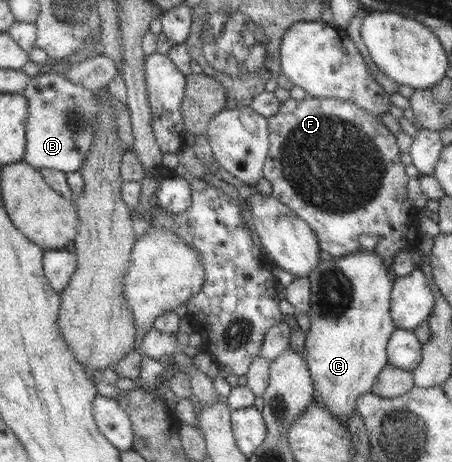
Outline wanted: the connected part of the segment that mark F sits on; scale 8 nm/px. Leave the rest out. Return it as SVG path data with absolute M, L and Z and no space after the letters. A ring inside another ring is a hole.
M289 98L269 119L271 149L264 176L272 182L272 195L311 226L319 238L320 251L335 258L363 251L373 253L387 266L388 276L394 280L391 266L395 255L416 248L421 234L417 227L418 208L406 197L409 178L404 173L405 166L400 163L396 138L390 130L372 113L339 98Z

